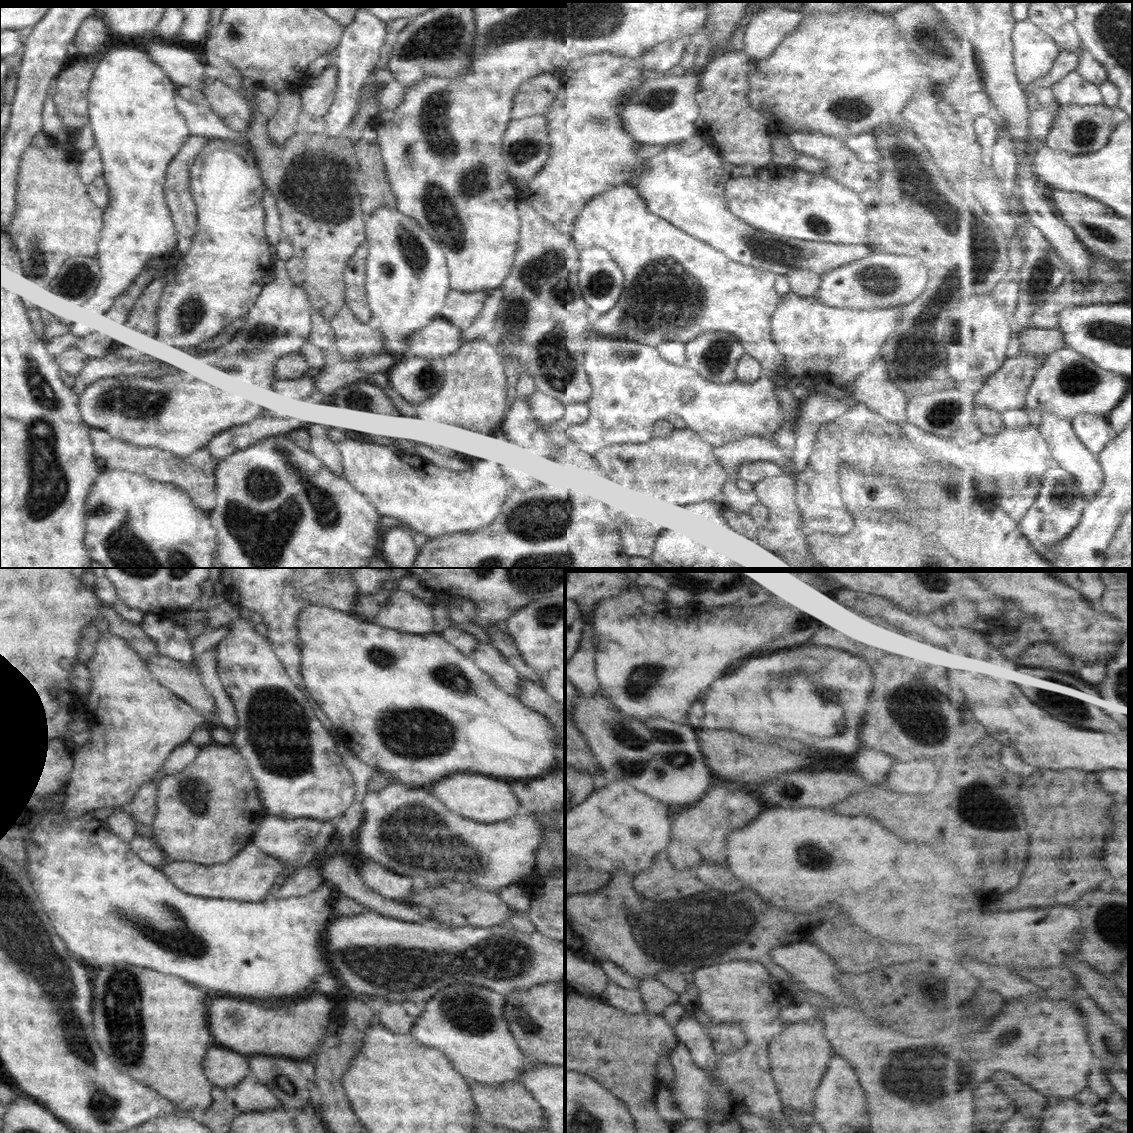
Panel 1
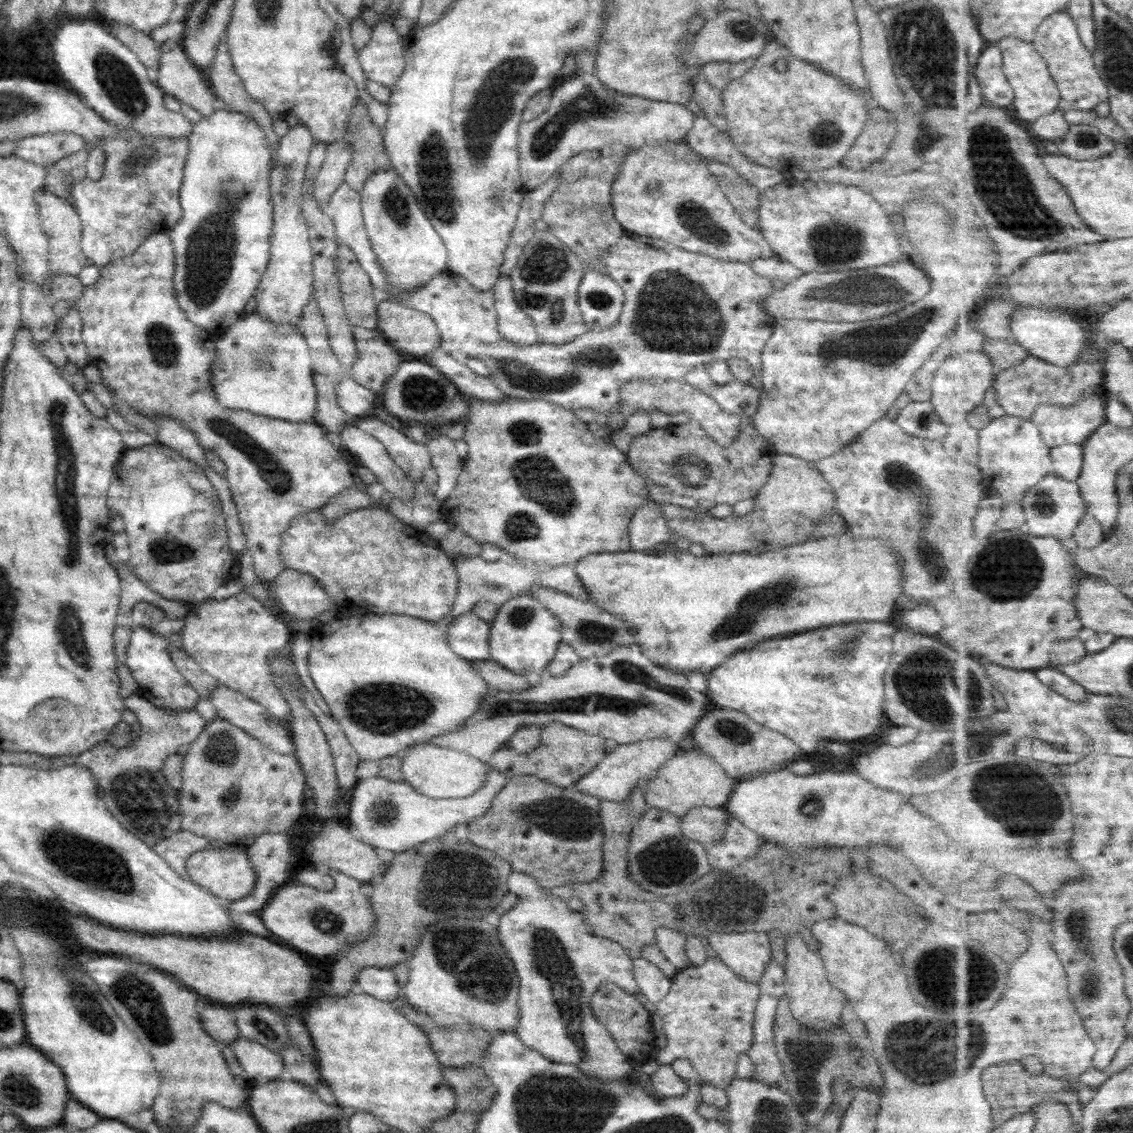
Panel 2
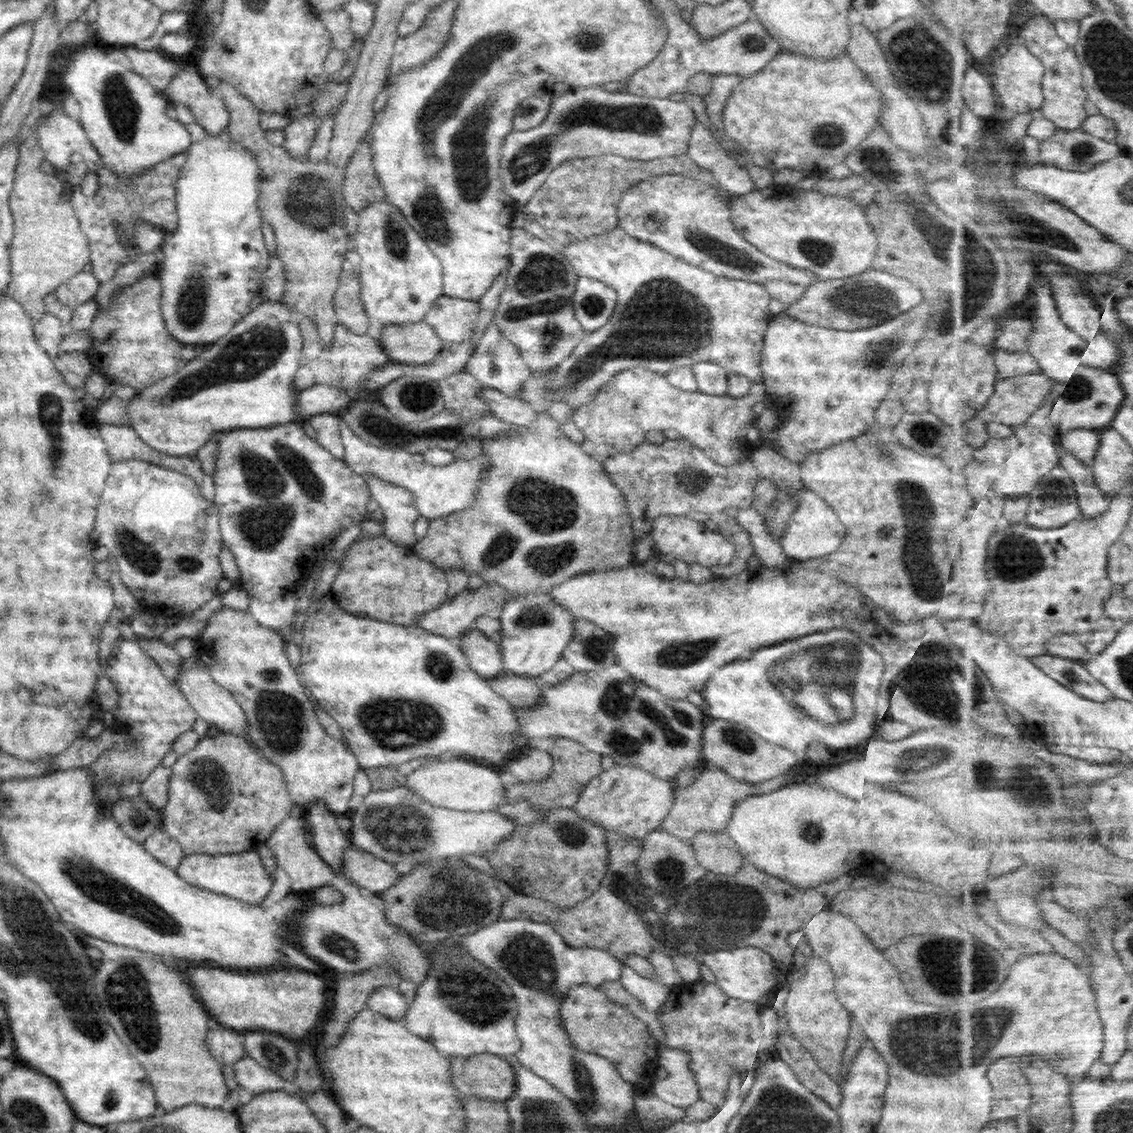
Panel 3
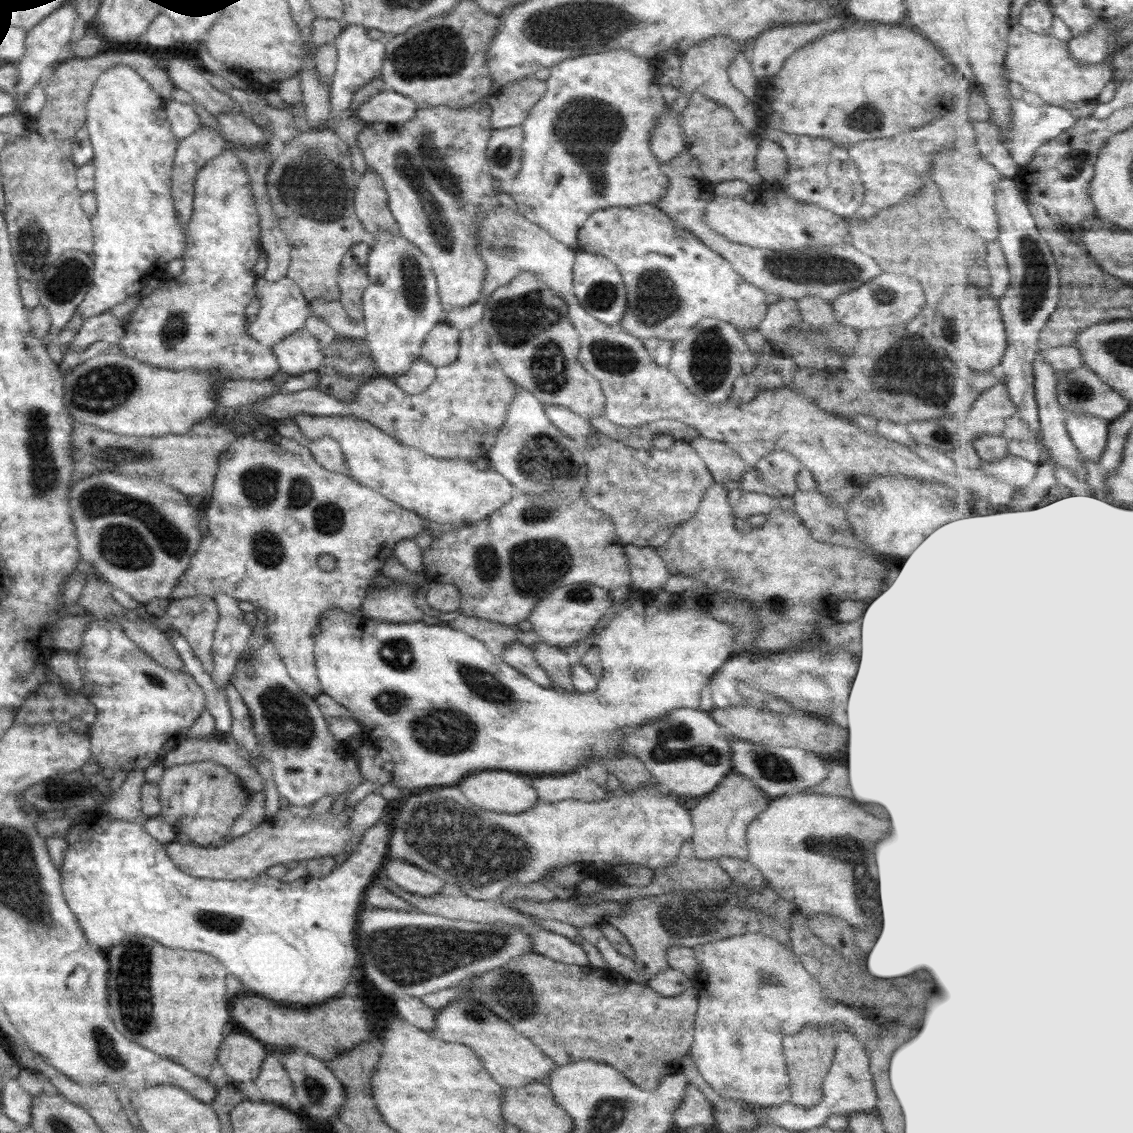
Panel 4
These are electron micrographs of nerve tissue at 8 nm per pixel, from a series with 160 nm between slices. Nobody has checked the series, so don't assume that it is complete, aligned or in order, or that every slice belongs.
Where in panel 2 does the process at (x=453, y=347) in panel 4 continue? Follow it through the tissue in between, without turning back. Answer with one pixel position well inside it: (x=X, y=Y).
(x=405, y=329)

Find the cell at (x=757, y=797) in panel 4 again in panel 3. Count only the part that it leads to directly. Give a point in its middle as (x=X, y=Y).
(x=706, y=806)

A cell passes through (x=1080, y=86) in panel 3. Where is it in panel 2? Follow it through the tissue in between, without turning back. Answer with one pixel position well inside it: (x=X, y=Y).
(x=1073, y=64)

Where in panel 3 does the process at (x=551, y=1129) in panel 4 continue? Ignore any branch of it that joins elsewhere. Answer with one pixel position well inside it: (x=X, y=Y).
(x=488, y=1076)

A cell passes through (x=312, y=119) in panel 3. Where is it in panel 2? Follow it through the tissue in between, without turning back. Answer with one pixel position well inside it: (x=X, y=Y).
(x=286, y=288)

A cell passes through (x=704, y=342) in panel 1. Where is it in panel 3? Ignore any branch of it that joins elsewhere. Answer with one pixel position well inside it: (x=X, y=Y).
(x=712, y=379)

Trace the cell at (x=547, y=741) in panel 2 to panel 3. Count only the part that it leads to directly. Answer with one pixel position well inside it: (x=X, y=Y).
(x=574, y=765)

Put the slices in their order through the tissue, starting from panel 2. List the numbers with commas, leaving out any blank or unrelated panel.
2, 3, 1, 4

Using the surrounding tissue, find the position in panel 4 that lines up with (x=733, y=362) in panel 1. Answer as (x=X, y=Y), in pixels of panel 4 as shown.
(x=731, y=371)

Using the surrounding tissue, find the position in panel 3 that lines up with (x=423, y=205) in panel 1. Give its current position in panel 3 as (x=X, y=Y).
(x=413, y=218)

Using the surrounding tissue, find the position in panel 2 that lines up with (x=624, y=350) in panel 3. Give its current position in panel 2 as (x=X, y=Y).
(x=629, y=341)

